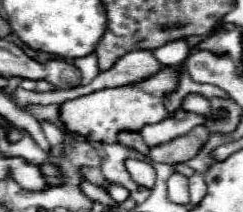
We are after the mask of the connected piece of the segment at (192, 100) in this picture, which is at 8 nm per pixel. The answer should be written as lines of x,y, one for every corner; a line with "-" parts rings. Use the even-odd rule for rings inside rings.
197,93
187,95
187,97
181,101
181,109
183,109
183,111
189,111
189,113
203,115
205,119
219,119
219,117
225,117
225,113
223,113
223,111
213,113
209,99
207,99
207,97
203,97
203,95
197,95

